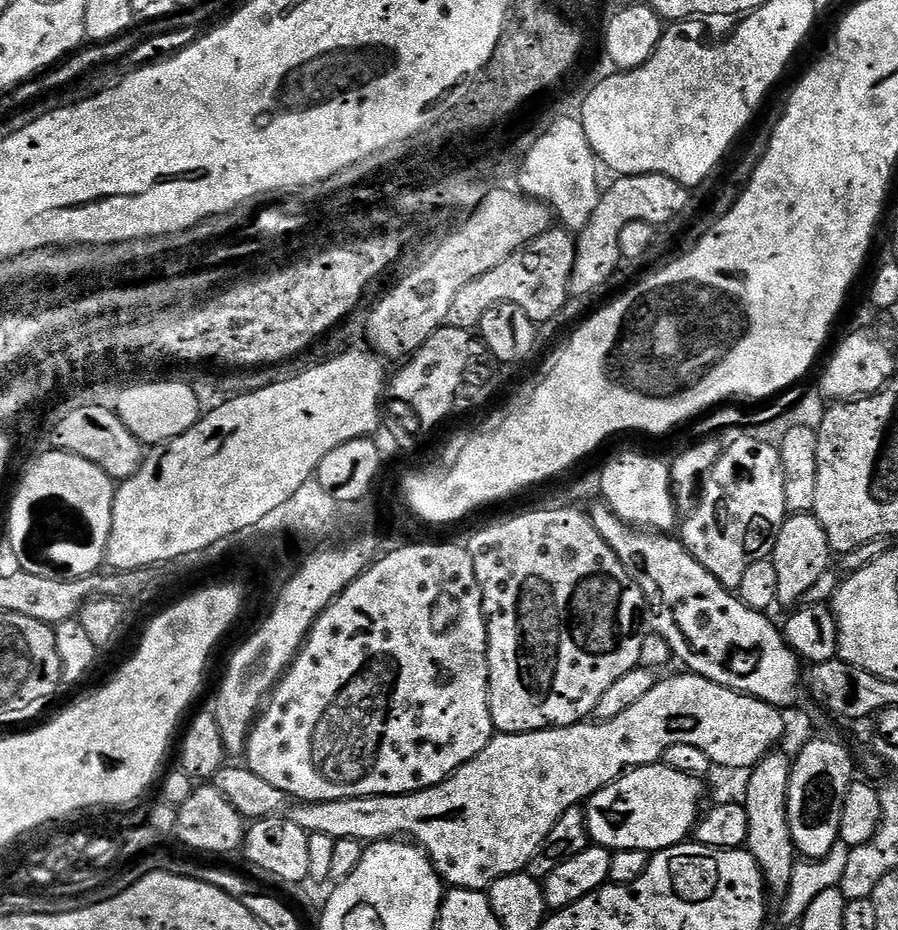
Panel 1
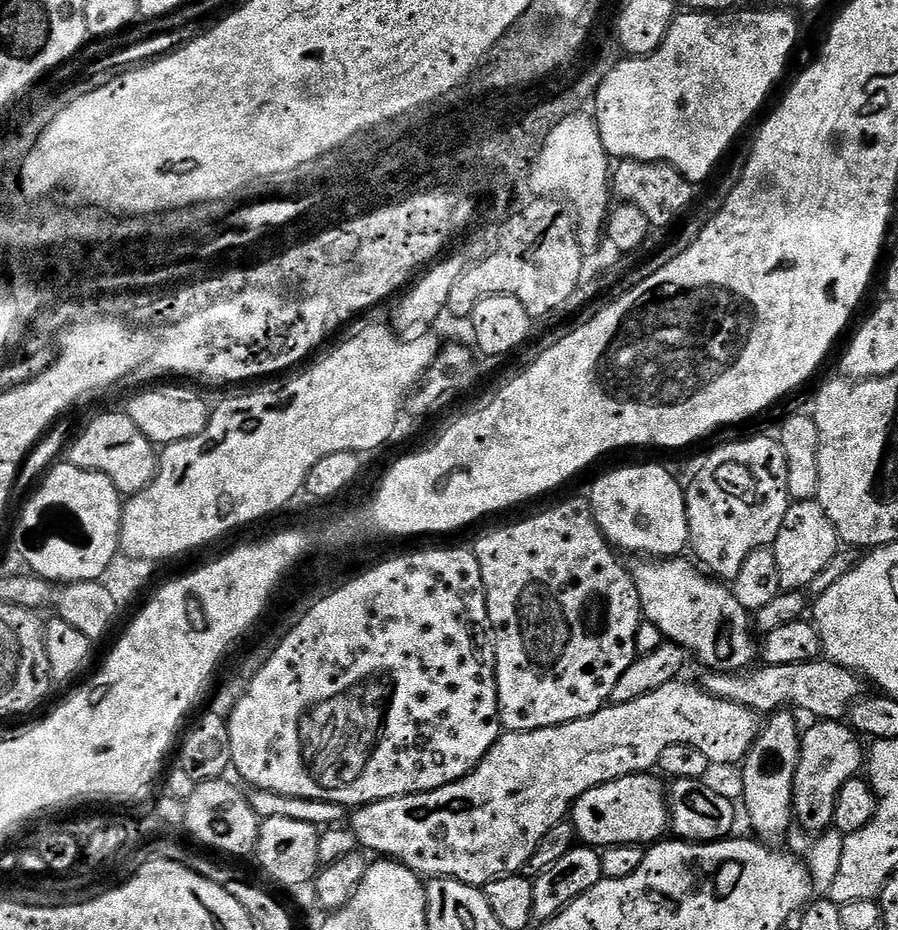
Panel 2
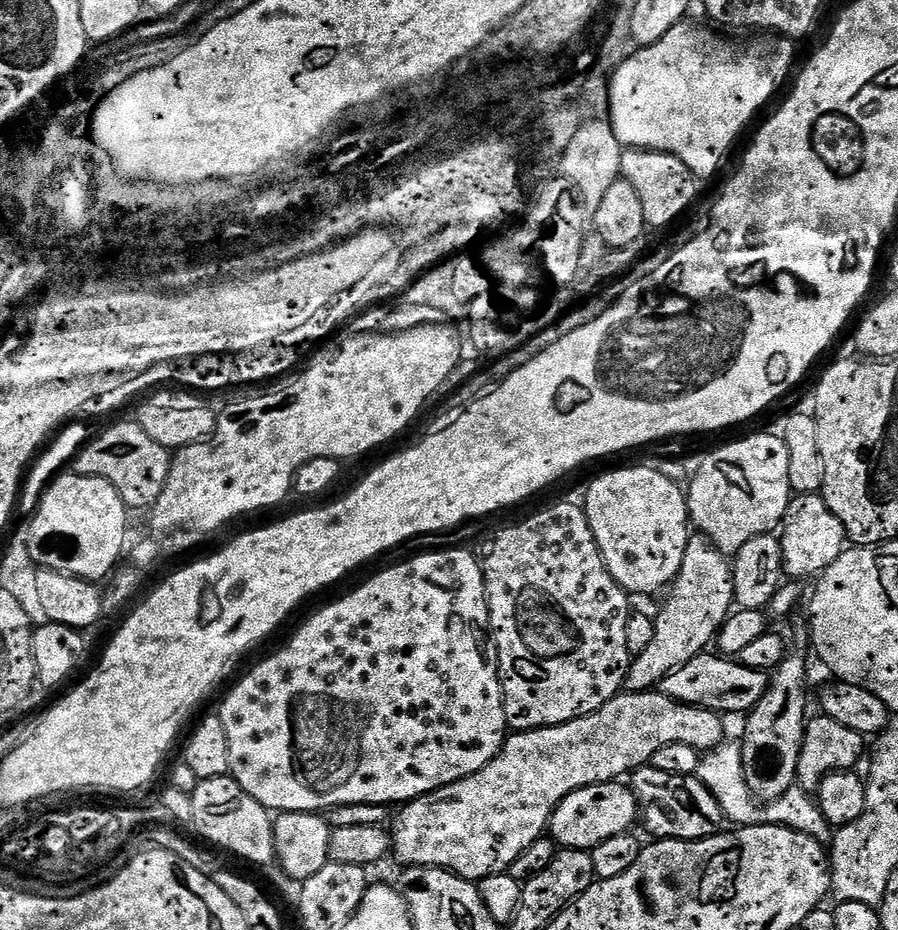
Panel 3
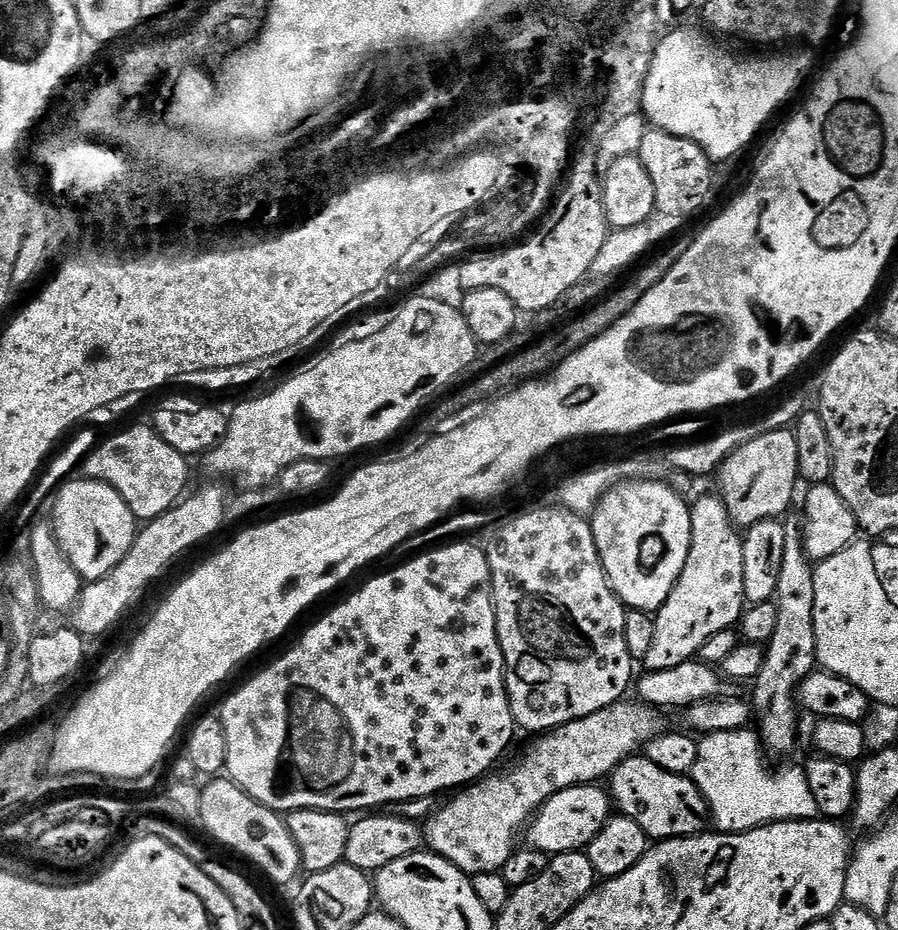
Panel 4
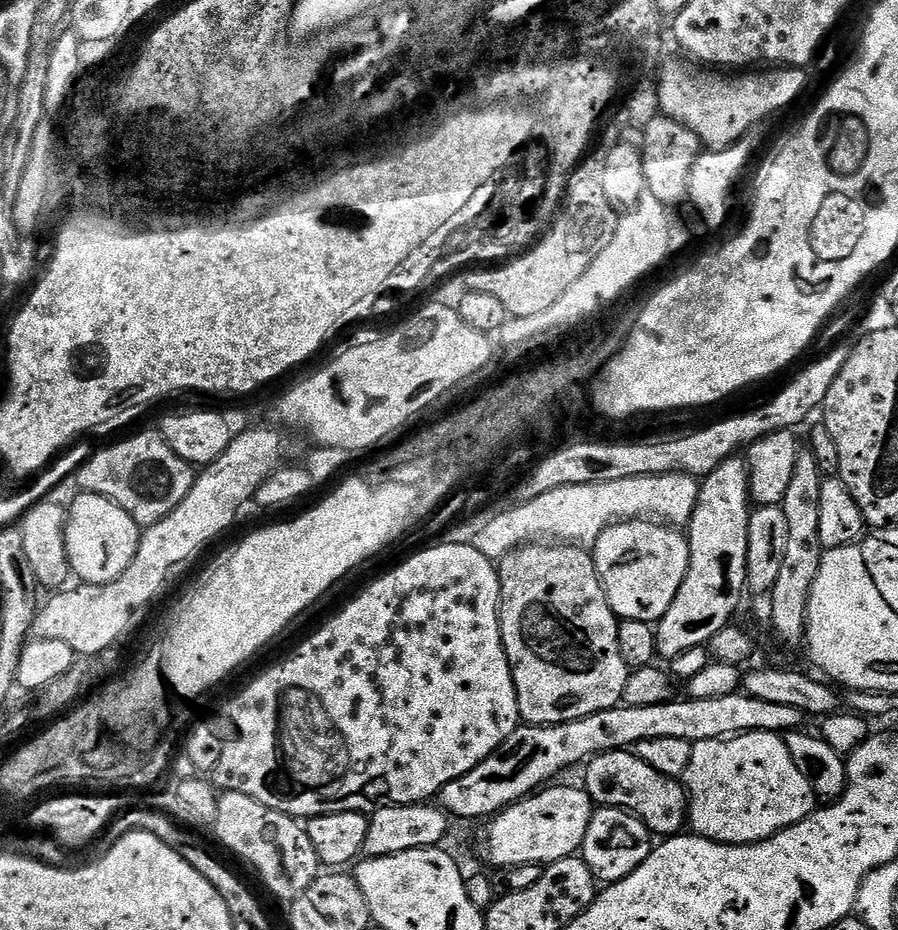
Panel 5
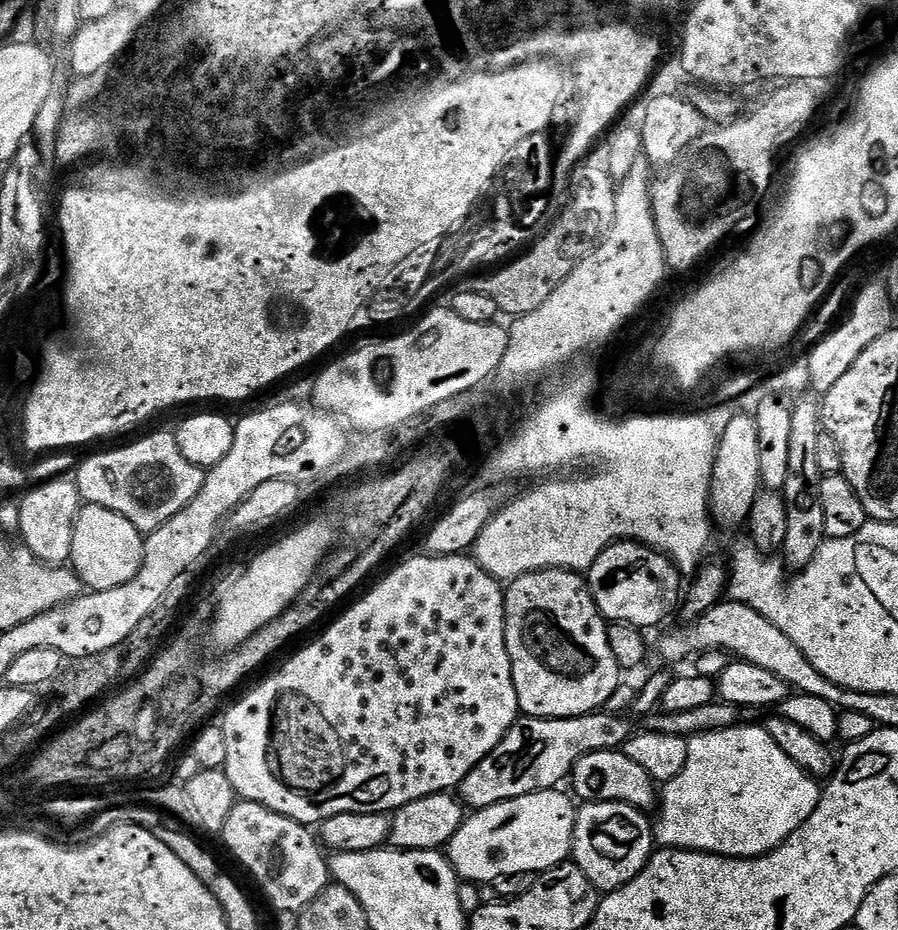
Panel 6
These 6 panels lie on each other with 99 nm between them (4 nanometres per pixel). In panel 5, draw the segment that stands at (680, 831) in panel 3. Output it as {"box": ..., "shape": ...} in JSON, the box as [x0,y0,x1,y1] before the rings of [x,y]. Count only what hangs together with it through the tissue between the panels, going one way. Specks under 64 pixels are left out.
{"box":[582,751,688,838],"shape":[[[635,751],[604,752],[593,756],[583,769],[582,787],[593,805],[605,808],[622,808],[637,816],[656,838],[675,836],[685,827],[688,818],[688,800],[679,779],[658,774],[654,766],[646,766]]]}

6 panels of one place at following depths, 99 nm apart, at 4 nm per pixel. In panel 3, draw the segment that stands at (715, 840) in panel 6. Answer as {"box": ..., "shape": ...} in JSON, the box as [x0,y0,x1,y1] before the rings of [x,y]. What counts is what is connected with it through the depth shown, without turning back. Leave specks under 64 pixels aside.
{"box":[698,742,834,842],"shape":[[[725,742],[719,748],[709,751],[700,761],[698,773],[700,781],[718,798],[718,806],[722,806],[725,817],[733,820],[733,825],[747,826],[750,824],[780,824],[783,828],[793,828],[802,834],[810,834],[810,838],[821,842],[831,841],[834,829],[828,819],[820,813],[820,805],[809,793],[799,786],[786,790],[777,800],[769,800],[759,804],[744,777],[740,744]]]}

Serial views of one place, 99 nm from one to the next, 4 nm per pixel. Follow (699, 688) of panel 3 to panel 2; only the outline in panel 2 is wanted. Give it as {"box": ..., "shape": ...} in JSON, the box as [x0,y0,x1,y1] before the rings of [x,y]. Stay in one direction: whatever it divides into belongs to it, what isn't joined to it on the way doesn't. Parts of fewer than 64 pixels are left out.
{"box":[702,658,862,721],"shape":[[[827,658],[798,662],[794,666],[756,666],[743,672],[708,670],[703,674],[702,687],[705,692],[711,692],[713,696],[720,696],[723,700],[744,704],[757,714],[801,708],[816,720],[843,721],[849,708],[862,696],[861,677]]]}

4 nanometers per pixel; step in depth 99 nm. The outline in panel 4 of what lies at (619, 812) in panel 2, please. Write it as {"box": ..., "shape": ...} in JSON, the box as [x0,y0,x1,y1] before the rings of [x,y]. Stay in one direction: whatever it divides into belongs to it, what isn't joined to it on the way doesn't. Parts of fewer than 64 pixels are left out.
{"box":[526,784,614,852],"shape":[[[579,784],[554,794],[532,817],[526,828],[527,843],[539,852],[579,852],[607,826],[614,805],[609,793],[596,784]]]}

